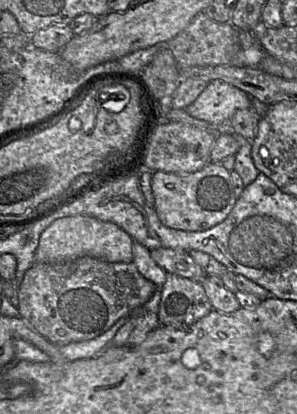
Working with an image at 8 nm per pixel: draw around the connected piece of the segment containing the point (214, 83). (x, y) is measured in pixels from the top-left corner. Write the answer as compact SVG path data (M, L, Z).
M219 79L209 81L198 98L185 111L205 121L212 128L227 127L237 110L253 106L253 99L245 91Z

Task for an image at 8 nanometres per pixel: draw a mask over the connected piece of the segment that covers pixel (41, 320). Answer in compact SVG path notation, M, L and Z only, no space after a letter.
M81 256L59 263L34 263L18 287L20 317L56 345L90 340L108 330L118 319L146 303L155 291L152 281L143 277L133 262L108 262L92 256Z

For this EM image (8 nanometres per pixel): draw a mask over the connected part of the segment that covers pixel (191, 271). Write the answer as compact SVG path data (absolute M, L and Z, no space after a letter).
M172 248L149 249L153 260L167 273L201 282L206 272L193 260L188 252Z

